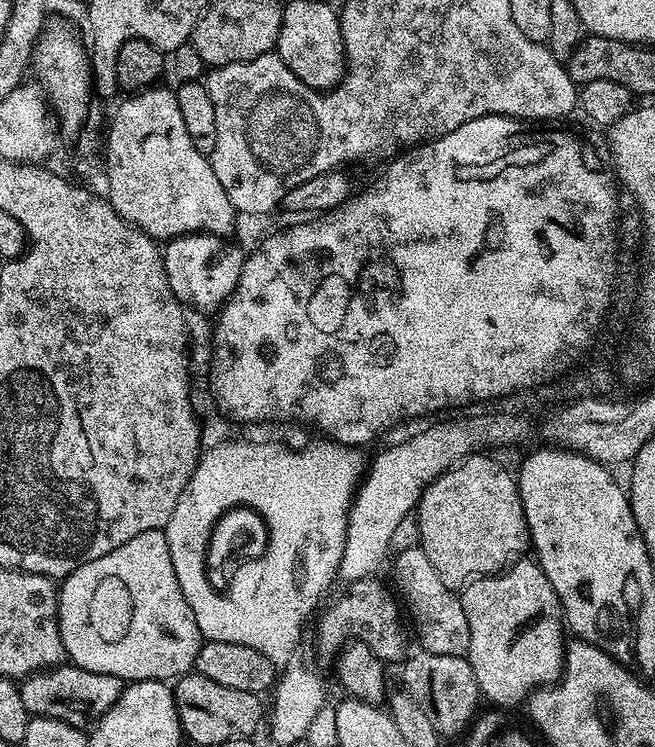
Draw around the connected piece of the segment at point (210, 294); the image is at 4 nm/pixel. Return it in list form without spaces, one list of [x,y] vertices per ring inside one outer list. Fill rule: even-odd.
[[[192,232],[163,245],[166,278],[170,282],[170,290],[174,290],[181,304],[193,304],[200,312],[215,313],[230,299],[246,259],[245,249],[232,242],[222,236],[211,236],[208,232]]]

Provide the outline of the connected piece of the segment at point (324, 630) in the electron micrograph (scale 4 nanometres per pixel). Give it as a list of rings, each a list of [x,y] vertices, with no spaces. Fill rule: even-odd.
[[[380,578],[353,580],[345,588],[348,589],[328,609],[325,607],[319,613],[320,621],[316,624],[317,650],[322,655],[332,658],[345,644],[355,638],[361,640],[366,646],[370,646],[370,650],[374,650],[374,654],[382,661],[403,661],[409,651],[410,632],[406,627],[406,620],[402,615],[402,608],[397,597],[395,595],[392,597],[388,593],[387,586],[380,581]],[[400,612],[402,617],[400,617]],[[404,624],[406,629],[404,629]]]

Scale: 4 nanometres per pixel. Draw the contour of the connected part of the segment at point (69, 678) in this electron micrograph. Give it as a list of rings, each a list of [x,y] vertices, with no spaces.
[[[71,662],[61,663],[55,668],[46,668],[19,681],[22,703],[29,717],[45,716],[58,718],[75,728],[91,729],[118,702],[126,687],[125,681],[114,674],[98,674],[94,670],[80,668]]]

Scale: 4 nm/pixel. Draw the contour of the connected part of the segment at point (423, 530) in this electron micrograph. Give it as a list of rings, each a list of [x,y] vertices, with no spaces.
[[[477,454],[468,456],[460,464],[455,464],[454,467],[448,468],[441,474],[429,488],[420,495],[420,503],[414,513],[416,524],[420,527],[420,543],[419,547],[426,554],[426,558],[430,558],[430,566],[434,566],[434,570],[438,570],[438,578],[442,578],[442,582],[446,582],[446,586],[450,586],[454,590],[463,590],[471,580],[476,580],[480,576],[493,576],[495,572],[502,572],[510,564],[516,563],[525,555],[524,551],[529,551],[530,537],[528,535],[528,523],[526,522],[526,514],[522,510],[522,498],[517,481],[499,464],[496,460],[491,460],[491,455]]]

